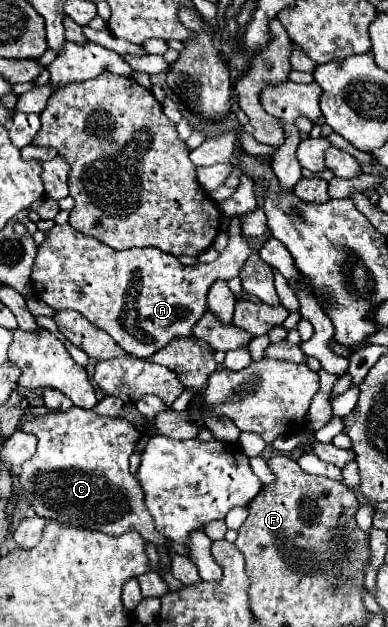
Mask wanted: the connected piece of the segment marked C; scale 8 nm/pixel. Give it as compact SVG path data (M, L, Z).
M73 406L67 412L39 416L37 420L27 422L23 430L35 434L39 440L37 452L23 464L19 474L23 492L39 516L111 536L139 532L145 542L167 548L175 578L185 586L201 582L197 566L187 556L179 556L169 548L167 538L157 534L153 518L143 506L143 490L129 472L129 456L141 434L127 418L99 416L93 410Z

